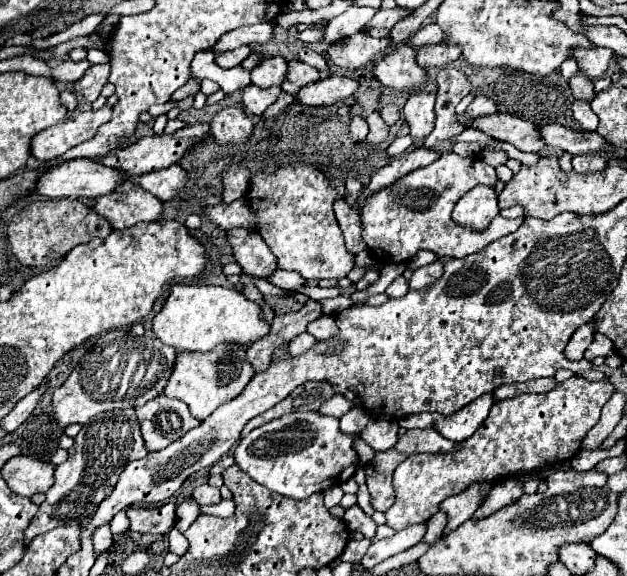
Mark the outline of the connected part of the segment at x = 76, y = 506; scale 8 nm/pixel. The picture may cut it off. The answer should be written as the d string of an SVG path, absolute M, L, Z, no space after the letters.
M132 407L114 409L94 417L94 421L86 423L74 437L74 445L68 449L68 459L56 467L56 481L46 491L46 501L40 505L36 517L26 529L26 543L58 525L82 525L82 521L94 513L98 501L106 499L110 489L114 489L114 483L118 483L118 473L122 473L130 461L142 459L144 455L146 447Z

